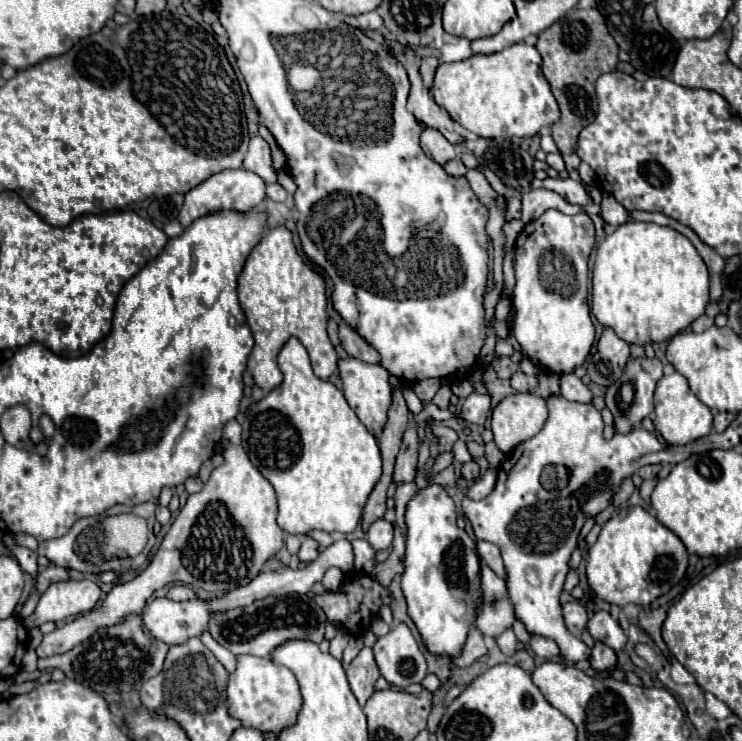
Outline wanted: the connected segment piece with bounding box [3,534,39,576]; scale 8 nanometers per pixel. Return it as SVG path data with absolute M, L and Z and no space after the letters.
M5 534L5 536L3 536L3 542L5 542L5 546L11 550L11 554L17 558L17 562L21 564L21 568L23 568L25 572L37 576L37 568L39 568L39 566L37 566L37 554L35 554L33 550L25 548L25 546L19 546L11 534Z

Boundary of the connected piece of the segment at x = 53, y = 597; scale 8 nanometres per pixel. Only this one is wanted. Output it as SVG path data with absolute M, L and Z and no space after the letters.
M67 580L57 582L47 588L47 592L39 598L35 614L29 616L24 625L27 628L41 626L43 622L57 622L77 616L81 612L89 612L99 602L101 588L93 580Z

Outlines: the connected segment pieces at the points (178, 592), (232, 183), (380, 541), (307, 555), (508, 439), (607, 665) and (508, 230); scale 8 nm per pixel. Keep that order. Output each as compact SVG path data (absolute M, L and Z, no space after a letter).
M179 584L179 586L173 586L169 590L167 598L171 598L171 600L191 600L191 598L195 598L195 592L193 592L193 588L189 588L185 584Z
M223 170L219 174L213 174L211 178L207 178L205 182L201 182L199 186L195 186L193 190L189 190L185 194L185 204L179 212L179 222L183 228L187 228L193 220L203 218L207 214L213 212L221 212L221 210L233 210L239 214L247 214L251 210L255 210L255 206L259 206L265 198L265 184L263 180L247 170Z
M385 518L375 520L375 522L369 526L367 540L369 540L369 544L371 544L375 550L389 548L389 546L391 546L391 540L393 540L393 524L387 522Z
M307 536L307 538L303 540L303 544L301 544L301 548L299 548L299 554L297 554L299 560L301 560L303 564L313 562L313 560L317 558L317 554L319 554L319 552L317 552L317 546L319 546L319 544L317 544L313 538Z
M513 394L493 410L491 430L495 444L503 454L509 454L519 442L533 438L547 422L547 404L535 394Z
M597 642L593 646L589 662L591 662L591 668L597 670L597 672L609 672L609 670L617 668L617 656L615 656L615 652L609 646L601 644L601 642Z
M507 220L505 224L503 224L503 234L505 234L505 252L509 252L513 246L515 246L515 240L517 240L517 236L519 236L519 232L523 230L523 222L519 222L519 220Z

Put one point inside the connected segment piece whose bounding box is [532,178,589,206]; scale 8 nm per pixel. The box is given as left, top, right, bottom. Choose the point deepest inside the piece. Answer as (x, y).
(574, 192)

